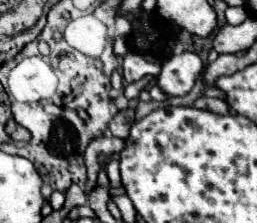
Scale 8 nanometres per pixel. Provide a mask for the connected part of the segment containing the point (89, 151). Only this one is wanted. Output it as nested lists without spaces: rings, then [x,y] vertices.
[[[102,135],[100,139],[94,139],[88,147],[86,147],[86,167],[88,167],[88,185],[86,185],[86,193],[94,187],[96,181],[96,157],[100,153],[120,153],[124,149],[124,141],[118,137],[106,137]]]

